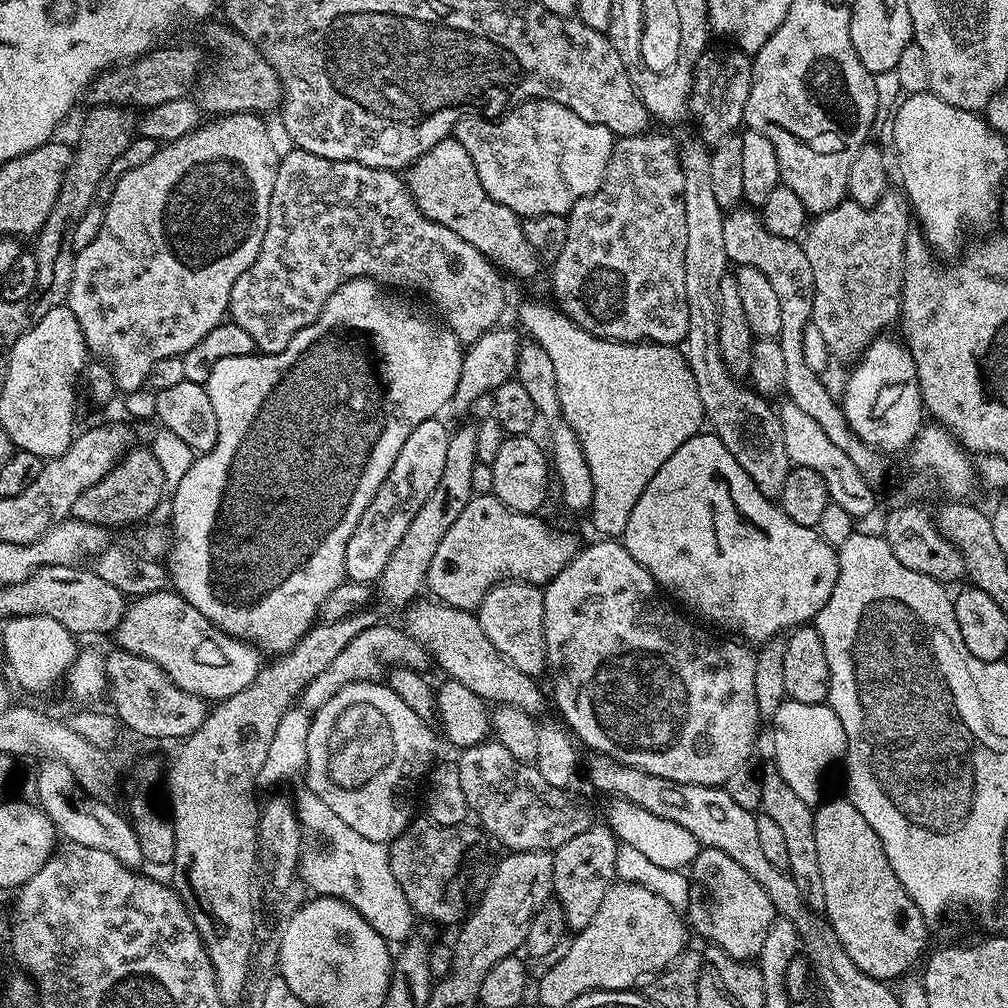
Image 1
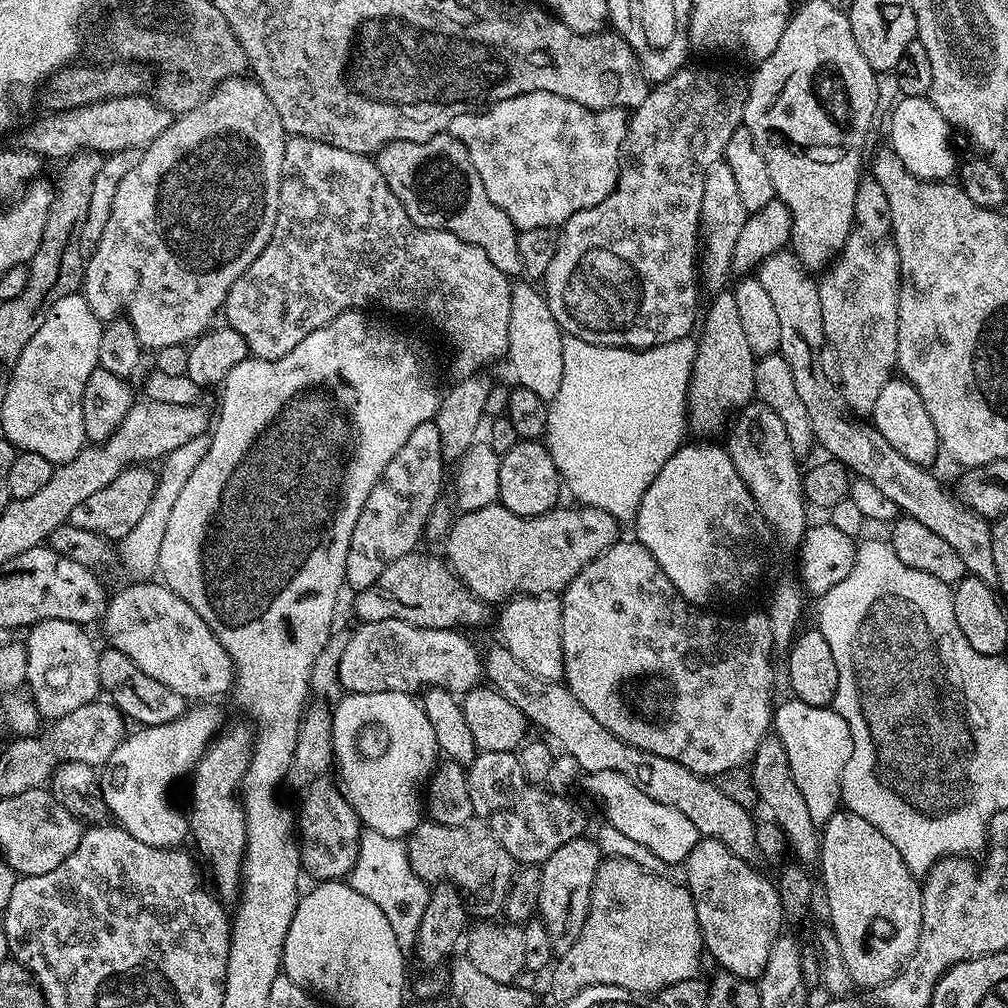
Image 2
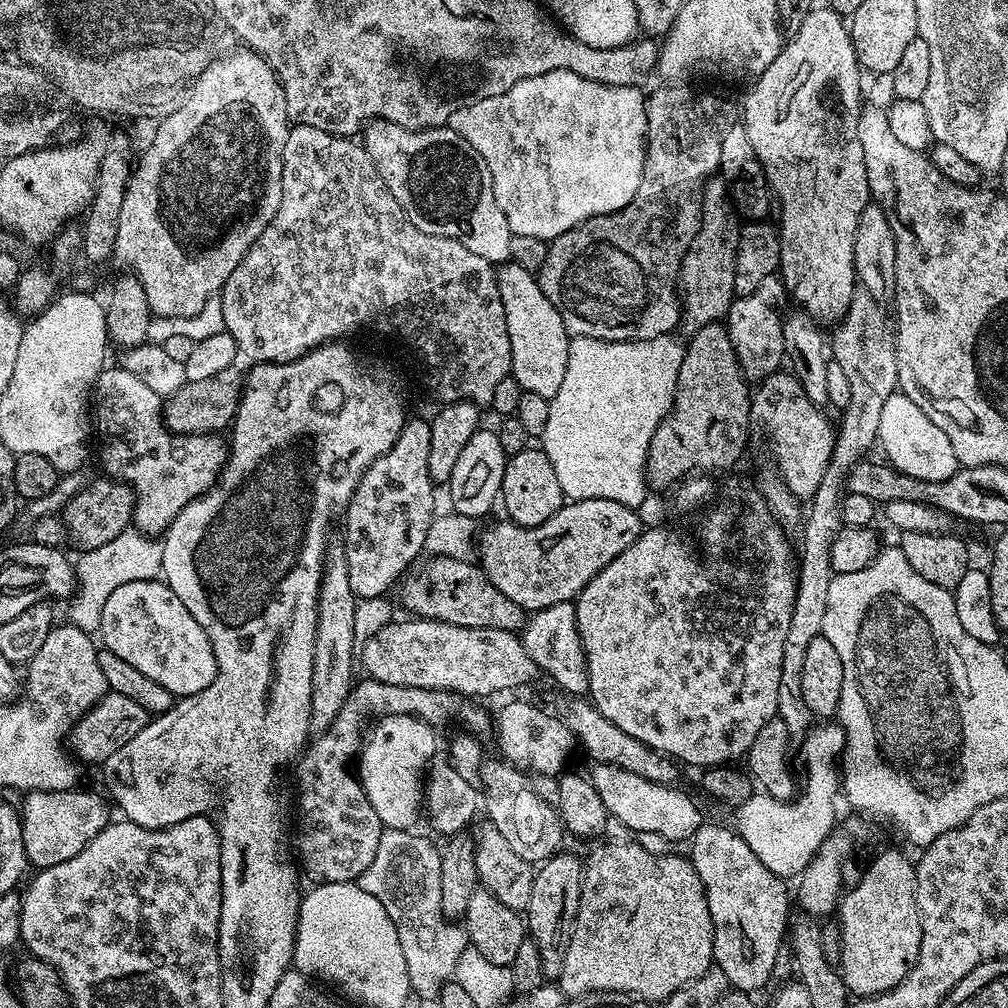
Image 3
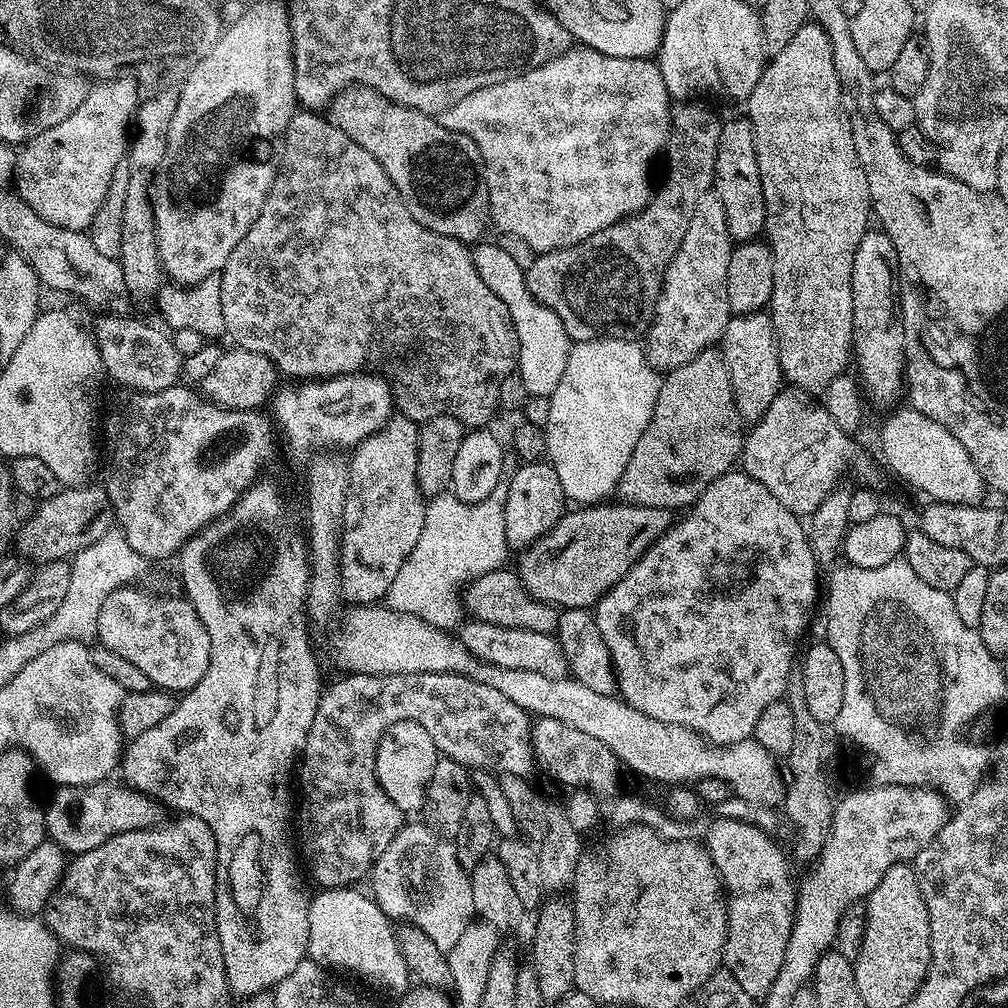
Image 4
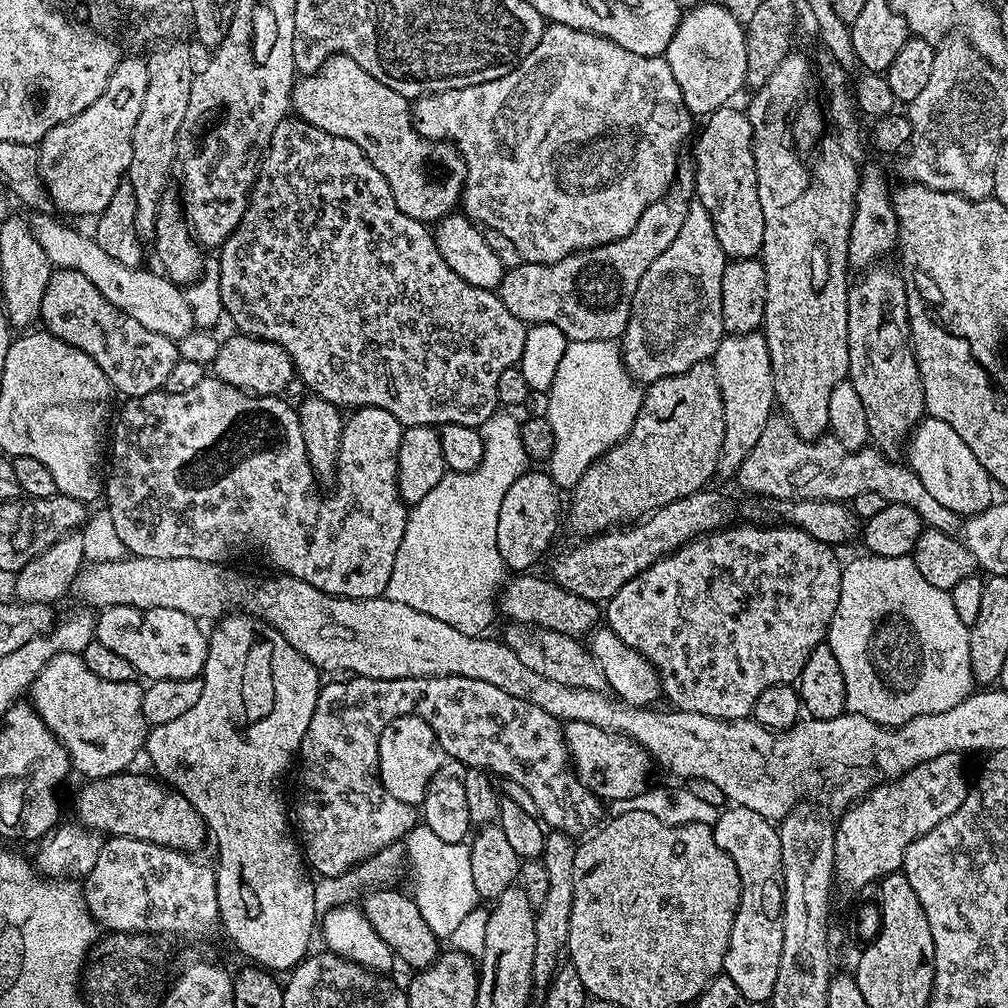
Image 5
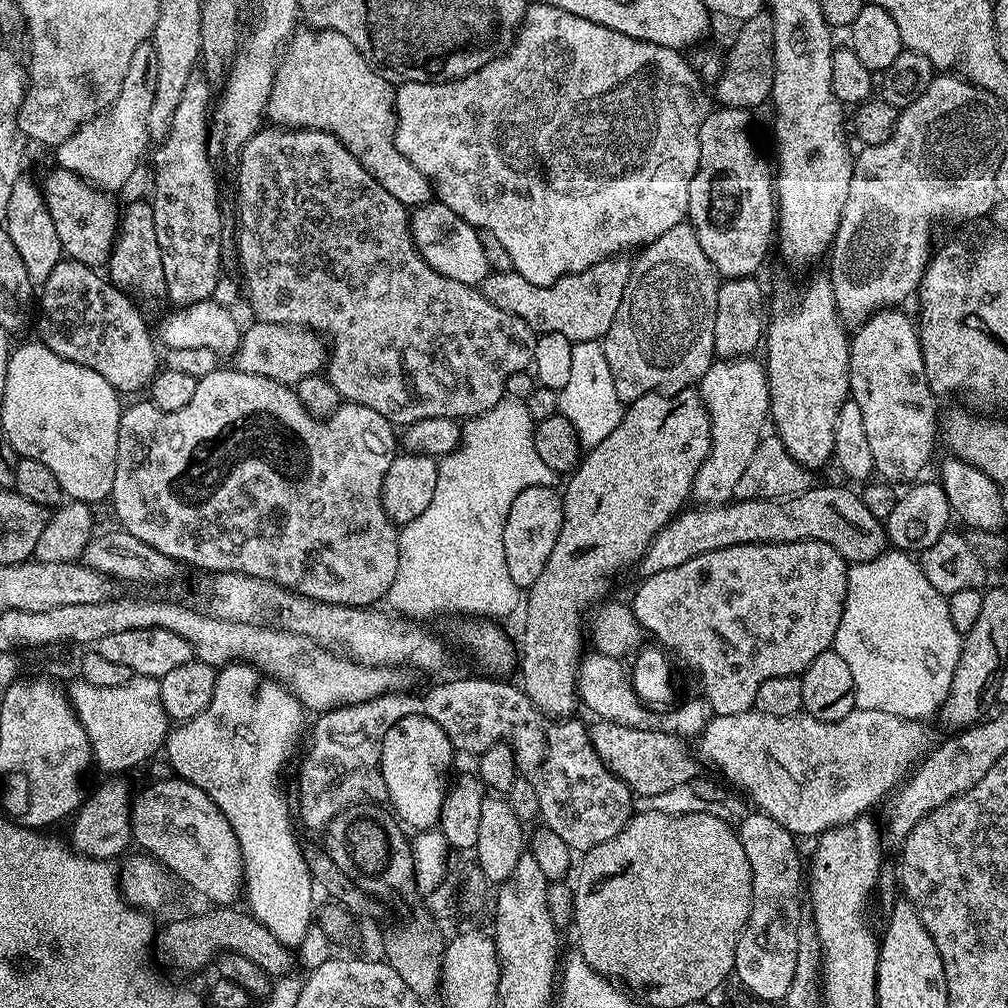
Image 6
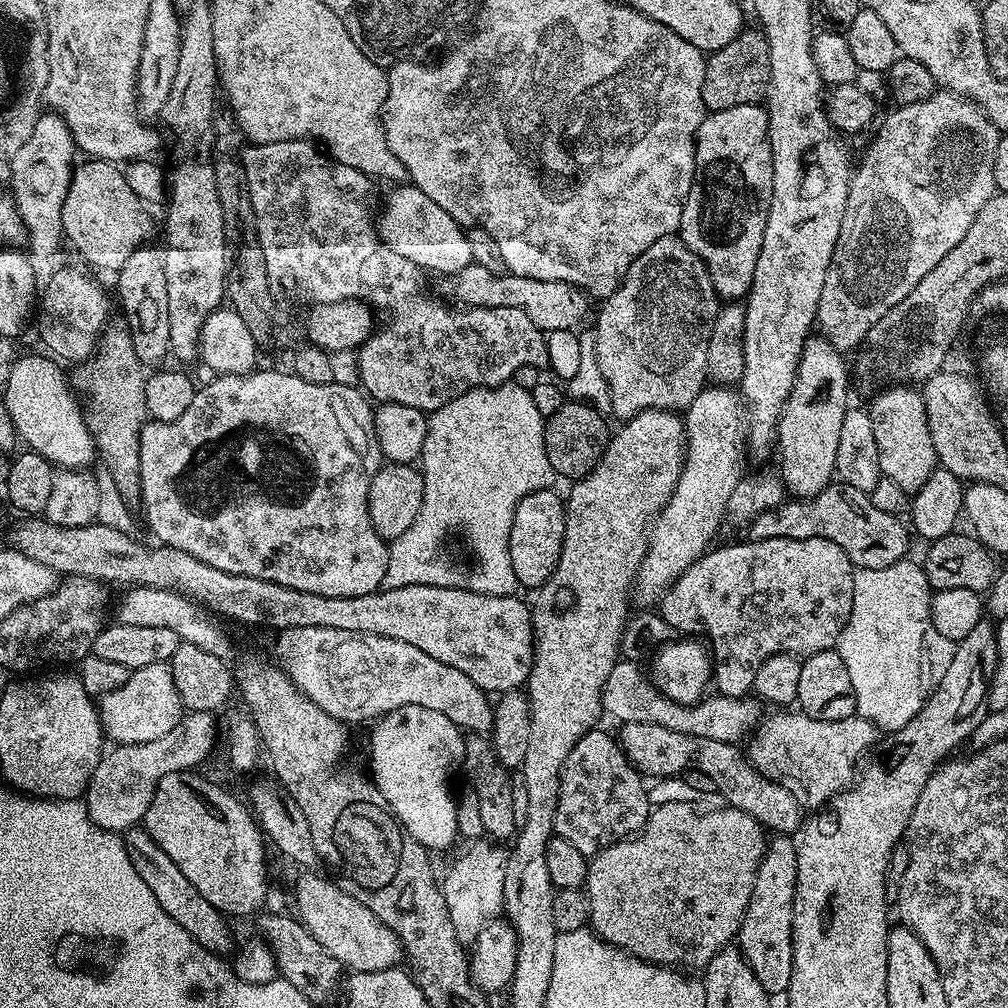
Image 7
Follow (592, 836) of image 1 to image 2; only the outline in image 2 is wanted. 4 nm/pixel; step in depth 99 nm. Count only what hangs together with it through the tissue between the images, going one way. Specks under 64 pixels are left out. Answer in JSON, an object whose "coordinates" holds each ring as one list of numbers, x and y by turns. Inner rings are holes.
{"coordinates":[[583,835,554,850,554,854,550,854,550,858,539,865,540,885,536,912,538,919,546,926,546,934,550,934,553,953,563,954,570,950,570,946,574,946,574,938,582,934,590,906,590,890,594,886,601,859,602,853,595,839]]}

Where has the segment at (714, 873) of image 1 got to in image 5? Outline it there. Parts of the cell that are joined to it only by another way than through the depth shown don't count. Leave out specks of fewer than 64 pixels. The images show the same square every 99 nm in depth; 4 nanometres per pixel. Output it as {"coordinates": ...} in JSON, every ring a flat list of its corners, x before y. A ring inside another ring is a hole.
{"coordinates":[[735,806,725,807,721,811,716,824,712,826,712,833,718,846,725,848,730,858,734,858,740,875,740,906,736,911,734,926,730,930,723,975,729,976,734,986,738,986,742,994,746,994,746,998,754,1002,771,1001,783,950,784,882,780,833,777,825,758,814,758,810,746,810]]}

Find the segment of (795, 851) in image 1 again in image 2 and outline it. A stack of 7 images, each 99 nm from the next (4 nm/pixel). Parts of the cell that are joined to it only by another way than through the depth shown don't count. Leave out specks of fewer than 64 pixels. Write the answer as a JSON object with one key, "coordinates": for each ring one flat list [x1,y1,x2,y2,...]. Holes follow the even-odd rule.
{"coordinates":[[775,734,765,736,762,743,758,746,758,750,752,756,750,761,752,769,752,777,754,778,754,790,758,790,758,798,762,808,769,812,771,819,775,825,780,828,786,837,787,847,796,851,795,859,800,862,808,862,804,860,815,861,820,851,820,832,818,825,811,820,810,806,804,801,805,789,796,782,791,770,790,761,786,756,786,748]]}

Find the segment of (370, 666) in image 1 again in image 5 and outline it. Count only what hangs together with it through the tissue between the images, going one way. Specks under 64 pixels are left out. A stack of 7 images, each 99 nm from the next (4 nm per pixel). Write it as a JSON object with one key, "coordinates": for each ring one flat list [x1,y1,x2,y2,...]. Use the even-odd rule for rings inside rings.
{"coordinates":[[509,623,509,628,502,633,502,639,514,654,518,654,518,659,530,666,530,670,535,670,542,674,542,678,550,678,554,682,562,682,562,686,571,688,581,688,582,690,594,690,604,692,606,681,602,666,593,658,591,651,584,648,579,639,574,636,556,633,554,630,532,627,529,624]]}

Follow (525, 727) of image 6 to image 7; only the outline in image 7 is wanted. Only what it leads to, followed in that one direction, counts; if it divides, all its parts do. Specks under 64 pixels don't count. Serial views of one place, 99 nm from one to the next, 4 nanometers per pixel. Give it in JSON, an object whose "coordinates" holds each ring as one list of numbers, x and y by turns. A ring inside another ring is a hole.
{"coordinates":[[600,731,587,732,564,760,564,769,560,772,560,793,556,811,555,835,566,838,566,842,572,843,577,850,582,850,582,854,589,858,597,856,601,850,610,847,611,844,635,836,648,821,650,811,645,777,637,772,619,743]]}

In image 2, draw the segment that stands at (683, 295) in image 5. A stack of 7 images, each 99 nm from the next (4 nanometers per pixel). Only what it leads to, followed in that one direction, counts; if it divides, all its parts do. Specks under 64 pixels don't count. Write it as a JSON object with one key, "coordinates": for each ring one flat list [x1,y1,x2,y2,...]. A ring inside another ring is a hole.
{"coordinates":[[723,162,714,165,706,174,706,186,702,186,702,210,700,226,702,229,702,255,698,260,698,272,702,284,715,294,725,287,724,284,732,272,734,258,734,242,738,242,738,234,742,234,742,226,746,226,748,211,742,206,742,197,738,194,738,185,730,166]]}

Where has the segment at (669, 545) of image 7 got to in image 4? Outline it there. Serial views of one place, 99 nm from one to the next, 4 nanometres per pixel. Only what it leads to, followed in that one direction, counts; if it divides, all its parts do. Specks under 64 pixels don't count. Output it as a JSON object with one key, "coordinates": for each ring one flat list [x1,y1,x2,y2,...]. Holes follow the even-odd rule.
{"coordinates":[[764,310,733,315,722,334,719,347,724,354,724,365,730,374,730,386,734,390,741,420,760,420,785,383,784,371,780,369,778,342,771,315]]}

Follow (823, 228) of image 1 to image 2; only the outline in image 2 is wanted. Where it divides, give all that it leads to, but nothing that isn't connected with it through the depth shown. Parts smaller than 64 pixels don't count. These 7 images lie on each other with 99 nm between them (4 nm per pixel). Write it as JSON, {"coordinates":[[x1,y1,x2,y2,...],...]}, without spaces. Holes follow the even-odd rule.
{"coordinates":[[863,235,849,236,835,260,823,269,819,277,822,302,822,330,827,347,838,354,838,387,846,398,848,409,857,417,867,417,882,394,882,386,893,379,897,371,898,354,898,294,900,293,900,263,898,250,891,242,873,242]]}

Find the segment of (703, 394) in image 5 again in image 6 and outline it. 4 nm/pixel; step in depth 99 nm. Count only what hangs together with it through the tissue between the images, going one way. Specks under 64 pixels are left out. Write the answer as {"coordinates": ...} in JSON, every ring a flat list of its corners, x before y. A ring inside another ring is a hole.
{"coordinates":[[695,387,682,388,671,394,651,392,625,407,618,426,614,426,614,430,610,430,598,446,587,449,567,477,568,485,562,488,562,530,558,534,558,542,554,542,554,550,550,550,550,558,542,574,538,574,538,582,527,589,522,604,524,633,520,640,518,636,518,673,524,679,522,687,530,702,545,717,568,718,575,713,572,711,578,708,576,670,586,648,586,613,609,595,608,579,631,564,633,567,658,530,665,528,689,503,694,478,702,462,706,462,711,445,710,418]]}

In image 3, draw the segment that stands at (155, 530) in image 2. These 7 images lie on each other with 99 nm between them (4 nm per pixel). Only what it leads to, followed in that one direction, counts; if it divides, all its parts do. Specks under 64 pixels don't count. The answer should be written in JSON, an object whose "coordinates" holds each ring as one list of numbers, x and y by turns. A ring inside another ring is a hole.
{"coordinates":[[129,530,118,534,118,538,105,542,103,546,81,551,80,557,75,557,74,560,77,589,67,605,67,619,73,629,95,633,102,622,102,606,106,606,106,598,110,598,110,594,118,590,118,586,126,586,126,582,157,579,164,571,163,549,164,545,159,539,150,537,145,532]]}

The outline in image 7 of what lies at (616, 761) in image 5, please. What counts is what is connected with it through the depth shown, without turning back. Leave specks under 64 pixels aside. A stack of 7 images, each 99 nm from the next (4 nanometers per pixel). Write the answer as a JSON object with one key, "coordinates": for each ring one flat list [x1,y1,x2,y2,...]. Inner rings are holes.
{"coordinates":[[624,724,618,743,637,772,648,778,679,777,689,768,702,770,714,781,716,792,724,795,723,803,737,808,776,834,792,834,801,827,801,801,791,788,766,778,735,743,714,742,714,738,698,738,694,734,678,734,666,726]]}

